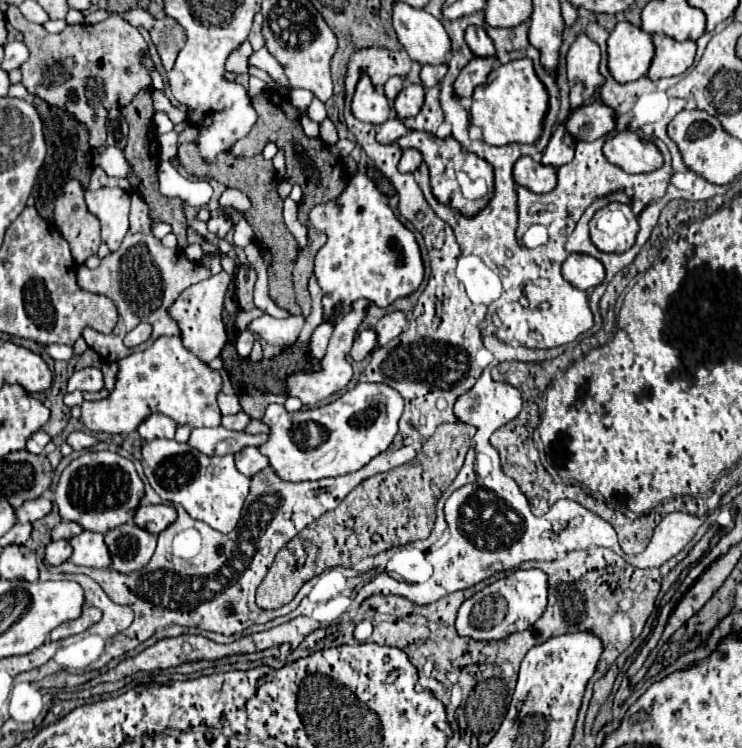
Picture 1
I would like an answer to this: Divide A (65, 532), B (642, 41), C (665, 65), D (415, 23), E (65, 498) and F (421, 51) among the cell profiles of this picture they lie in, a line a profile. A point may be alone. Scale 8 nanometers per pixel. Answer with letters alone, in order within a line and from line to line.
A
B
C
D F
E

